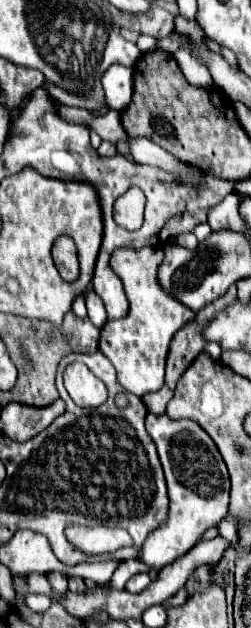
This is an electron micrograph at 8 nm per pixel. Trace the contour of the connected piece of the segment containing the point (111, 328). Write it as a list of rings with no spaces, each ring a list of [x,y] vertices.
[[[147,246],[141,250],[117,248],[111,256],[111,268],[121,278],[129,300],[129,312],[125,318],[109,320],[101,328],[99,350],[115,366],[121,386],[137,396],[155,392],[163,386],[169,344],[177,330],[195,318],[193,310],[171,300],[171,296],[157,284],[157,264],[161,264],[161,256],[161,246]]]

